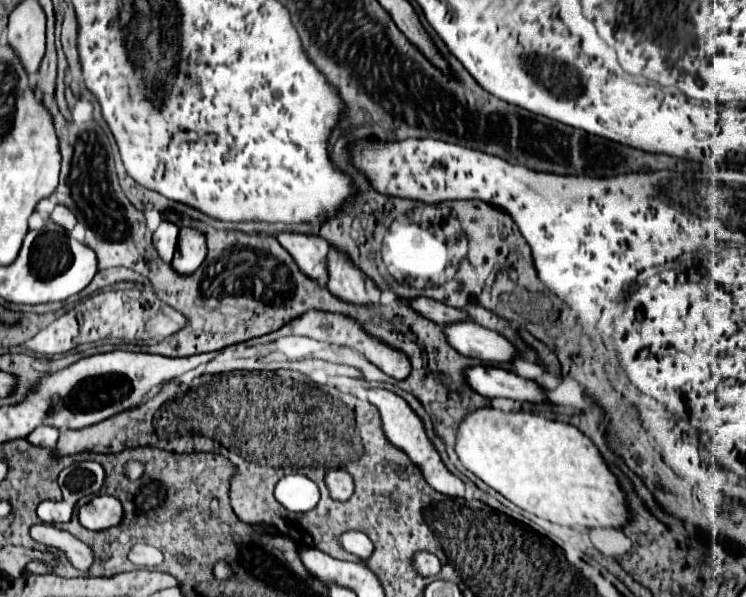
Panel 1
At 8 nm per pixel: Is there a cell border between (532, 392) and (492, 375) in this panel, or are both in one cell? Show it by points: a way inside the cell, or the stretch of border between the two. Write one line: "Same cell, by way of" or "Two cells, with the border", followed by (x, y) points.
Same cell, by way of (514, 382)

